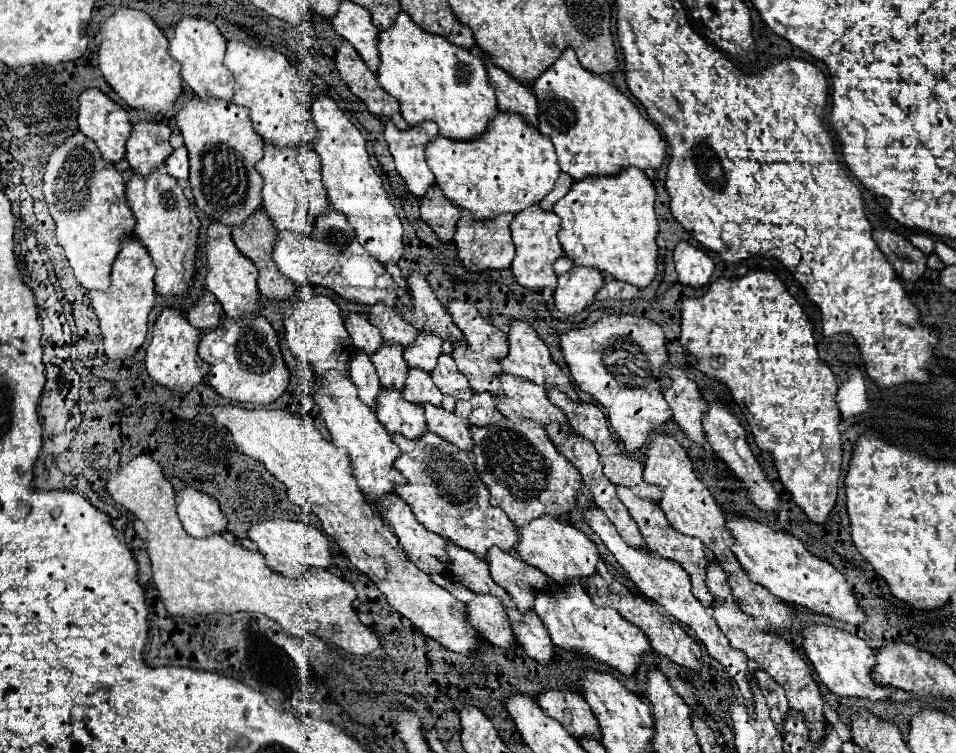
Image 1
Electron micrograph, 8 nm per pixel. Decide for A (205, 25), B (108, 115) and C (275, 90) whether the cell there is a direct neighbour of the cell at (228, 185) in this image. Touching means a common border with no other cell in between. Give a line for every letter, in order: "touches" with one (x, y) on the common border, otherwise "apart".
A: touches (208, 97)
B: apart
C: touches (249, 119)

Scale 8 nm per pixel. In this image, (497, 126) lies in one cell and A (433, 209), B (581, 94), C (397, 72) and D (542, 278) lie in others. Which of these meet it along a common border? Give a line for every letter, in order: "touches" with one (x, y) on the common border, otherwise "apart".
A: touches (446, 197)
B: touches (553, 146)
C: touches (473, 136)
D: touches (526, 207)

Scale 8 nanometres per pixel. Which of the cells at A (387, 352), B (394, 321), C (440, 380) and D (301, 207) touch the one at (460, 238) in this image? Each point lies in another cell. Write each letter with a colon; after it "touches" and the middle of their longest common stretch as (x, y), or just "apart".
A: apart
B: apart
C: apart
D: apart

